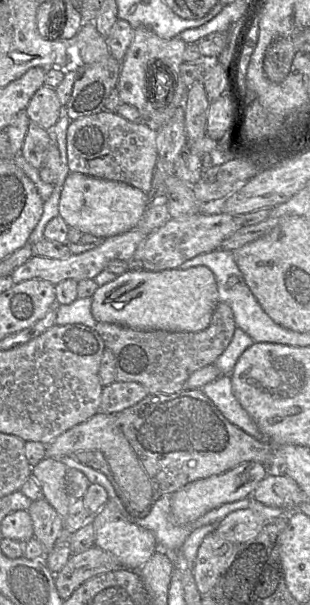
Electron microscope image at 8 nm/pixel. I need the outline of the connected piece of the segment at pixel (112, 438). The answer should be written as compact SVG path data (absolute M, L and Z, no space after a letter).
M98 412L56 437L46 445L46 457L60 460L65 456L75 456L80 451L100 451L107 459L113 476L121 489L121 501L128 513L142 519L152 510L153 496L151 481L125 435L117 425L115 414Z

